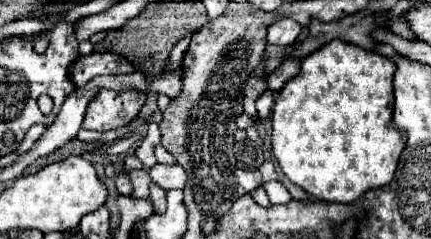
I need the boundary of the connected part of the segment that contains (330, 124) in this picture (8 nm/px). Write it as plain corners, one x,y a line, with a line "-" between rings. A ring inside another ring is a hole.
339,40
303,58
301,72
279,90
271,112
273,154
293,184
317,200
351,204
367,190
391,182
407,144
405,134
393,124
393,74
395,64
389,58

